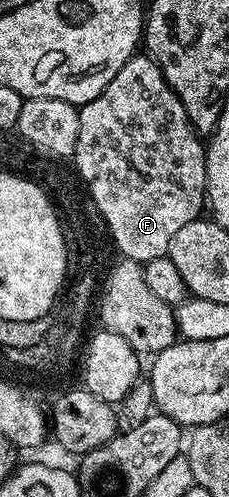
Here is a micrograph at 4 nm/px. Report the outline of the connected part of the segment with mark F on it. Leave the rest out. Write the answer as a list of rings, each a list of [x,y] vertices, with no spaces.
[[[135,55],[128,59],[128,63],[124,63],[124,67],[120,67],[120,71],[116,71],[112,83],[108,83],[108,87],[104,87],[104,91],[100,91],[100,95],[96,95],[96,99],[92,99],[88,104],[79,108],[78,114],[80,115],[80,135],[76,139],[76,151],[72,158],[72,165],[78,176],[82,178],[82,182],[88,187],[96,207],[102,213],[102,219],[106,223],[108,237],[113,248],[115,245],[122,252],[121,256],[123,258],[139,263],[167,256],[176,231],[180,231],[180,227],[184,227],[188,223],[199,220],[201,213],[198,212],[204,209],[208,201],[206,196],[207,146],[204,144],[203,138],[194,129],[193,123],[188,119],[188,111],[184,111],[184,103],[180,103],[176,91],[172,91],[172,87],[164,79],[160,67],[151,57]]]

